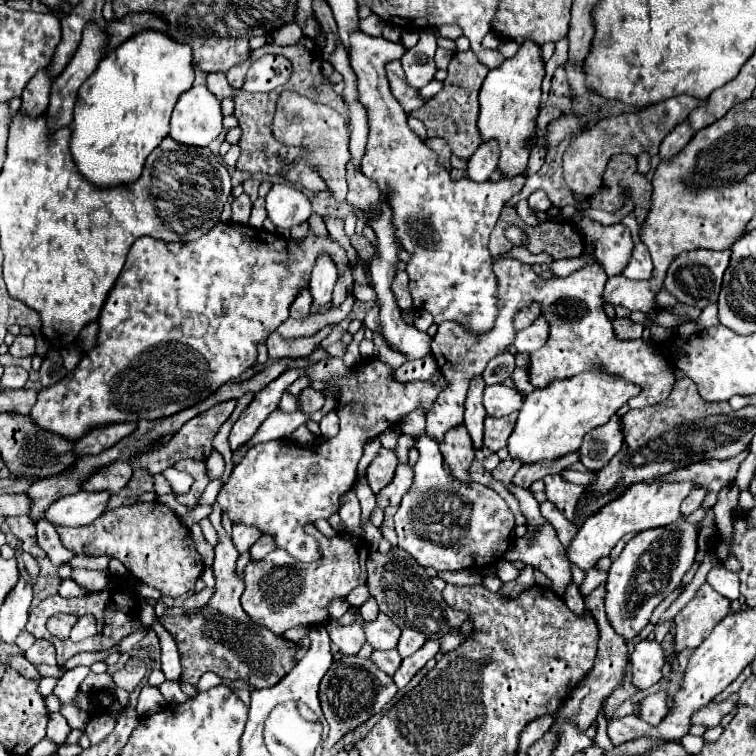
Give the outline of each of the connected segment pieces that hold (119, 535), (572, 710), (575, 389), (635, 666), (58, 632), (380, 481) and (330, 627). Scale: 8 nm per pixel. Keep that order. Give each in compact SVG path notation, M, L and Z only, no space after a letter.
M154 501L154 503L134 503L130 507L120 507L120 509L112 509L106 511L100 519L96 519L92 525L88 527L56 527L60 541L64 543L64 547L68 547L70 551L78 553L78 555L108 555L114 557L118 561L124 563L124 567L138 577L142 583L148 583L156 589L160 589L164 595L168 597L180 597L186 593L194 591L194 583L202 573L202 557L194 547L194 541L190 537L190 531L184 523L180 523L180 519L162 503Z
M600 585L594 593L590 593L586 597L586 607L592 611L592 617L596 619L596 625L600 627L600 643L598 643L596 663L592 667L592 673L588 673L578 683L576 691L572 691L572 695L568 697L568 703L564 703L564 707L556 713L556 717L560 717L560 719L570 719L572 723L576 723L582 733L596 719L598 709L604 703L604 699L608 699L608 695L620 685L620 681L624 677L624 669L628 665L628 647L626 647L626 641L620 635L614 633L614 629L610 627L610 623L606 619L606 613L604 613L604 585Z
M582 373L572 379L554 381L544 389L536 389L524 399L516 427L506 445L508 455L512 459L520 459L524 465L564 457L578 449L582 437L590 429L604 425L630 397L638 395L638 391L638 385L604 373Z
M642 639L632 653L632 685L640 691L652 687L660 679L660 667L664 665L664 651L658 641Z
M64 613L54 615L48 619L48 631L58 639L68 639L70 629L74 627L76 621L78 621L78 617L74 617L74 615L64 615Z
M380 449L378 451L376 459L368 467L370 475L366 471L366 479L368 479L368 485L370 485L370 489L372 489L374 495L392 481L396 465L398 465L398 457L396 457L394 451L388 451L388 449Z
M330 619L324 627L326 627L332 643L338 645L338 651L342 655L356 655L362 649L362 645L366 643L366 635L364 635L364 629L360 623L340 627L334 619Z

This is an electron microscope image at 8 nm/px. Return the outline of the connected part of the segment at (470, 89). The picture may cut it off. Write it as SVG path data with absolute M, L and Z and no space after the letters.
M472 51L466 53L456 53L448 65L448 77L444 81L442 91L428 99L422 109L412 111L410 115L420 119L426 129L428 137L442 137L448 141L452 147L452 153L458 155L460 159L468 159L476 147L482 143L480 133L476 129L476 119L478 119L478 91L488 75L488 67L482 65Z

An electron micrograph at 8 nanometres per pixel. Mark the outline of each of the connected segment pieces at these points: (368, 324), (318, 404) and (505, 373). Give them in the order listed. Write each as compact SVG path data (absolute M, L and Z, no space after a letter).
M374 301L372 309L368 309L368 313L366 313L366 317L364 317L364 327L366 327L366 329L372 329L372 331L380 331L378 311L380 311L380 305L378 305L378 301Z
M312 387L302 391L302 413L314 413L324 407L324 395Z
M502 353L502 355L494 357L494 359L486 365L482 377L484 377L486 385L504 383L504 381L512 375L514 367L516 367L516 365L514 365L514 355L512 355L512 353Z

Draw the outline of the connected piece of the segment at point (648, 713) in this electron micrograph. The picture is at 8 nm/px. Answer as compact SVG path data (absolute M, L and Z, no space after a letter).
M658 691L654 695L648 695L640 703L640 717L646 719L650 725L656 725L664 719L664 713L668 713L668 703L666 703L666 693Z

